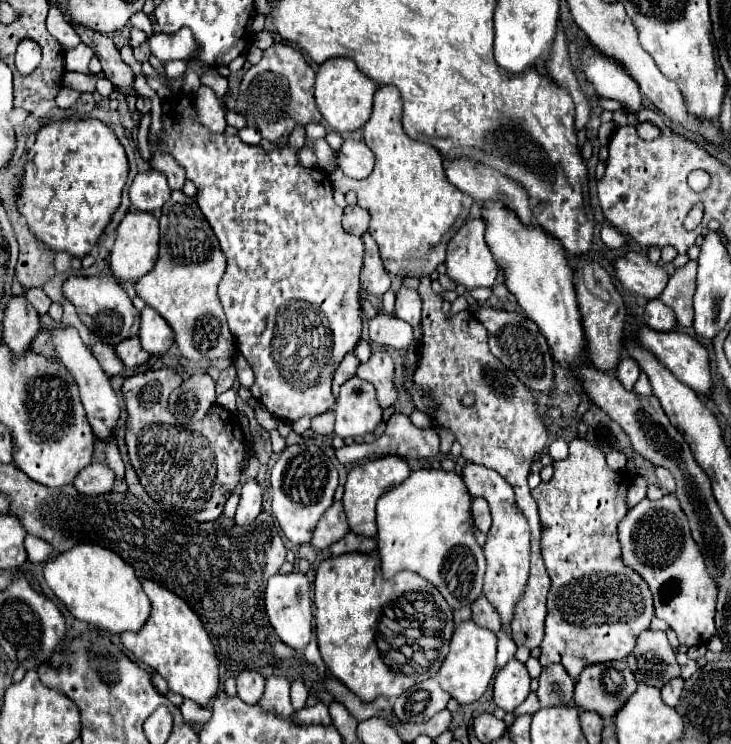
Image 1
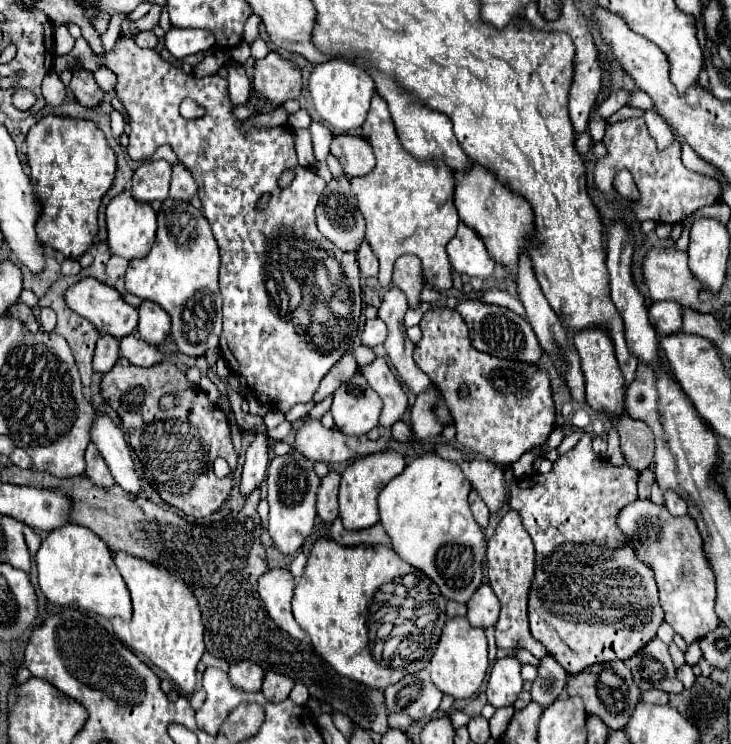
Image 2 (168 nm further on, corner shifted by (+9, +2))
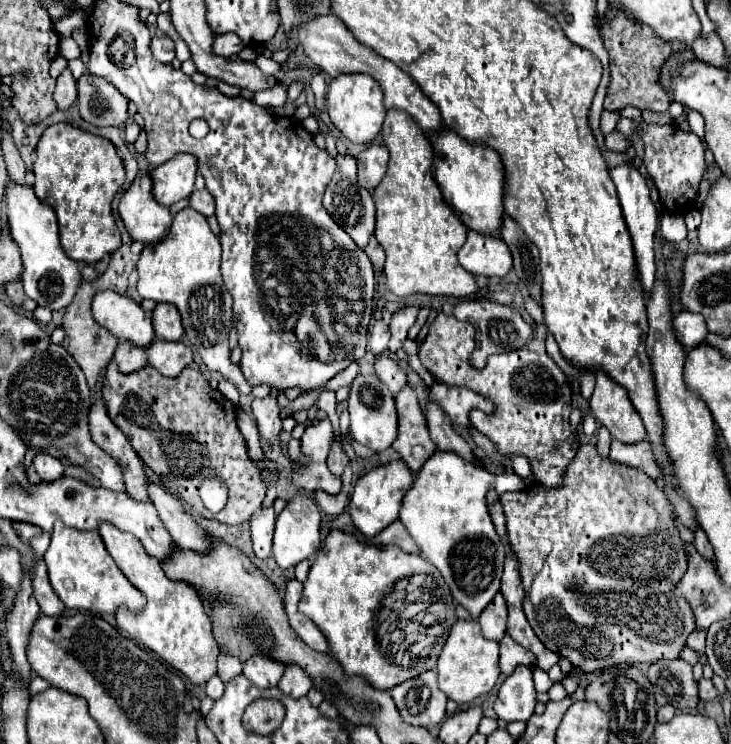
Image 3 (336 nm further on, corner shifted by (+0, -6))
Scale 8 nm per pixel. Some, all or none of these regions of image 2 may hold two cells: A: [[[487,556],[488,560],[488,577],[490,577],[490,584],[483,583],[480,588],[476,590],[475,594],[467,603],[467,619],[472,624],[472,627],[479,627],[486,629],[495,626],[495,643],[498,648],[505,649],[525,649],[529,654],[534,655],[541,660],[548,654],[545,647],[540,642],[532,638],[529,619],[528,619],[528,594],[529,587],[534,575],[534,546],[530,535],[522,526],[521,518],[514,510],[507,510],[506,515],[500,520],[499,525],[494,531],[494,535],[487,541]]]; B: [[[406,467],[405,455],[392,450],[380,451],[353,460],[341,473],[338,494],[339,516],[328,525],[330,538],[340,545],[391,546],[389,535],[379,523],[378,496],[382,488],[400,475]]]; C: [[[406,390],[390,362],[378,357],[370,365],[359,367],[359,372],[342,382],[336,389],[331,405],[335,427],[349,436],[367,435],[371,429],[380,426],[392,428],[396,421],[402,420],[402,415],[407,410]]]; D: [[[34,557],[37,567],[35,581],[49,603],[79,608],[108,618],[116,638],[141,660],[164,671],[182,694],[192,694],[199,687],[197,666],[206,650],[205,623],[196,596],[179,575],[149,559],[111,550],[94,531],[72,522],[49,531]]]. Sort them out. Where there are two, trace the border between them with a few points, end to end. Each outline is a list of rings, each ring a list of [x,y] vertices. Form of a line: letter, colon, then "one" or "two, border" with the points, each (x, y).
A: two, border (489, 584), (500, 604), (499, 615), (495, 625)
B: two, border (339, 515), (342, 524), (349, 529), (366, 528), (378, 522)
C: two, border (358, 372), (382, 402), (378, 419), (379, 426)
D: two, border (111, 550), (132, 605), (128, 619), (114, 617), (111, 620)

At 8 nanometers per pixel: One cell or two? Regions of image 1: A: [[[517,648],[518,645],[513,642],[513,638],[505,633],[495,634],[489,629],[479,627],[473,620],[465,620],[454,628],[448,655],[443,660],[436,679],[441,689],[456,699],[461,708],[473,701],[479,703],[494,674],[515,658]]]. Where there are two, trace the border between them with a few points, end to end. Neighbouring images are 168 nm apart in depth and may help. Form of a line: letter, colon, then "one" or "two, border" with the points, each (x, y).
A: two, border (496, 634), (495, 668), (497, 670)

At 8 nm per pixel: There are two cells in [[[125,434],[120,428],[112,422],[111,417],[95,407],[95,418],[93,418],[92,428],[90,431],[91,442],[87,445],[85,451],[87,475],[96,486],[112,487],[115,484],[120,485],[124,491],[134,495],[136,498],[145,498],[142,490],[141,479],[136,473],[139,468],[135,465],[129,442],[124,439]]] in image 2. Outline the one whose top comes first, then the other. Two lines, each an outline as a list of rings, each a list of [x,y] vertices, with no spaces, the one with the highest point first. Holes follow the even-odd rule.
[[[95,407],[95,418],[90,431],[91,442],[104,457],[116,484],[136,498],[145,498],[141,479],[136,473],[139,468],[135,465],[133,450],[124,435],[106,412]]]
[[[90,442],[90,444],[87,445],[85,460],[85,475],[87,475],[92,482],[96,484],[96,486],[112,487],[116,484],[104,457],[102,457],[102,454],[99,453],[93,442]]]

